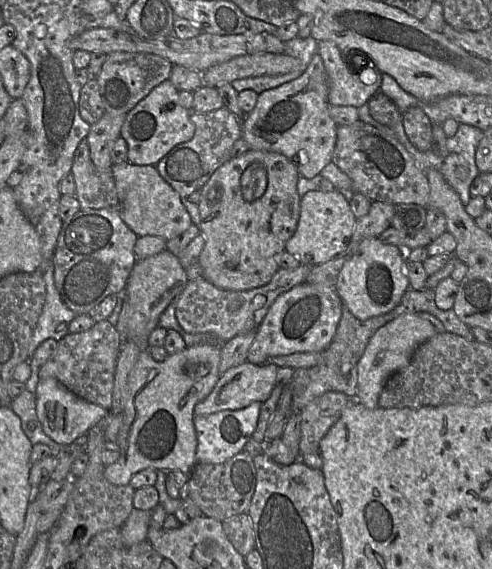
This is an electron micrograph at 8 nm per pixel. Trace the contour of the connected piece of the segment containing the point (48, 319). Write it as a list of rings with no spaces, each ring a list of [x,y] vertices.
[[[53,259],[42,272],[46,287],[45,303],[28,346],[28,362],[39,345],[47,339],[57,342],[66,336],[68,324],[76,314],[62,301],[55,286]]]

